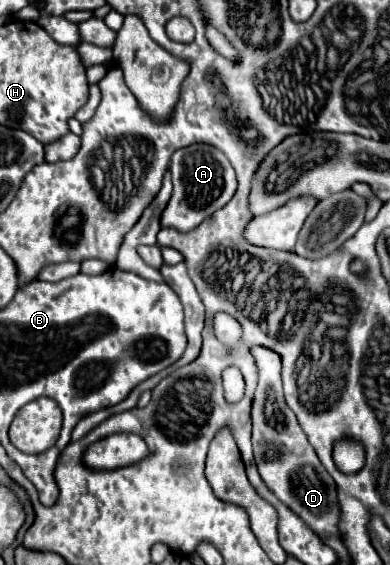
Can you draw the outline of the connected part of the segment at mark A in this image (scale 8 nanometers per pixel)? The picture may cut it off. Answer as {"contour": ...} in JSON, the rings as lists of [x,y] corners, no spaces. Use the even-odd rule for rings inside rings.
{"contour":[[[194,144],[172,154],[170,162],[174,192],[162,214],[162,226],[180,232],[190,232],[202,224],[212,212],[220,210],[236,192],[236,174],[226,156],[208,144]]]}

